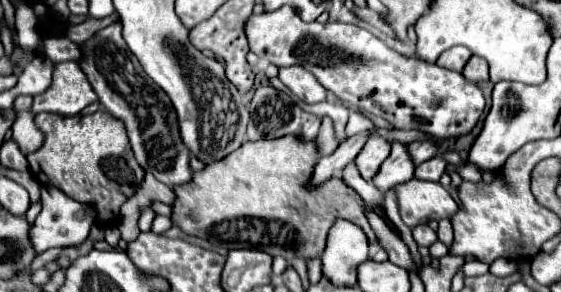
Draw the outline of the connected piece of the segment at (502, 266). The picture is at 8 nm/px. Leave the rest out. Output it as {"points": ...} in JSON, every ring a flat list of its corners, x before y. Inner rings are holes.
{"points":[[498,258,490,264,490,272,494,276,510,276,516,272,516,262,514,260,506,260,506,258]]}

